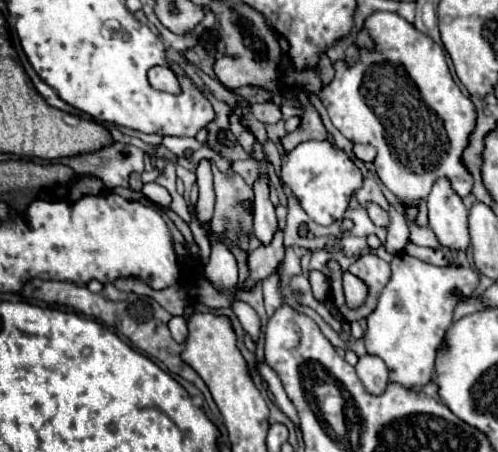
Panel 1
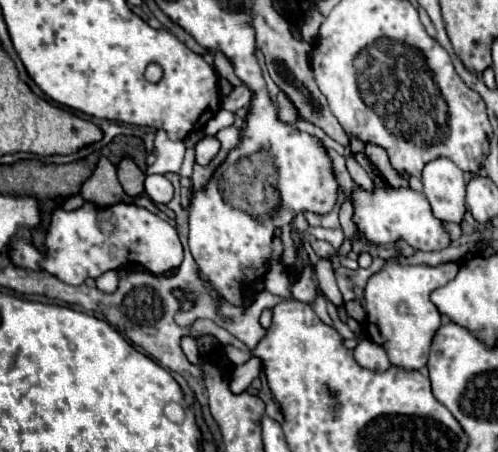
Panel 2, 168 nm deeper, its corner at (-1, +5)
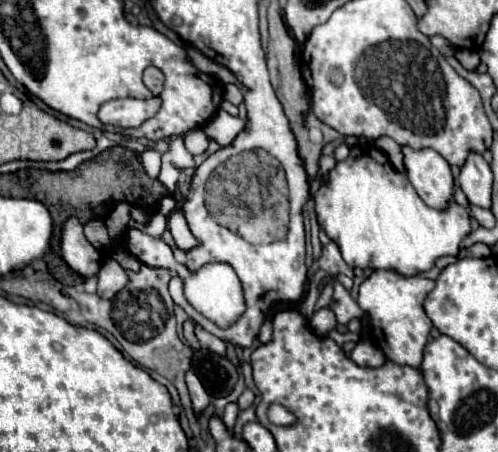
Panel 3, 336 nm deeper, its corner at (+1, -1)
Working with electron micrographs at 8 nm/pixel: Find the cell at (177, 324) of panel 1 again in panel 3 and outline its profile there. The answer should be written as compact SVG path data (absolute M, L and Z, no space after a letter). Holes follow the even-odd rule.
M187 372L185 376L187 380L187 388L189 388L189 396L191 396L191 402L193 402L193 412L195 414L201 414L207 406L209 406L209 394L205 392L203 384L199 382L199 378L193 374L193 372Z

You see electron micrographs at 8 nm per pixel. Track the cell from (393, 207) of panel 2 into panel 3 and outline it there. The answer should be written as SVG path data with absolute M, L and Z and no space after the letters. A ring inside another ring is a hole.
M359 144L351 148L349 156L343 162L335 164L327 180L321 180L321 186L315 192L315 212L319 226L339 246L343 260L351 268L357 266L363 270L393 270L401 276L415 276L427 272L441 256L457 256L459 244L471 232L469 214L463 206L451 200L445 210L429 208L417 196L407 176L395 170L385 152L381 152L375 144Z

